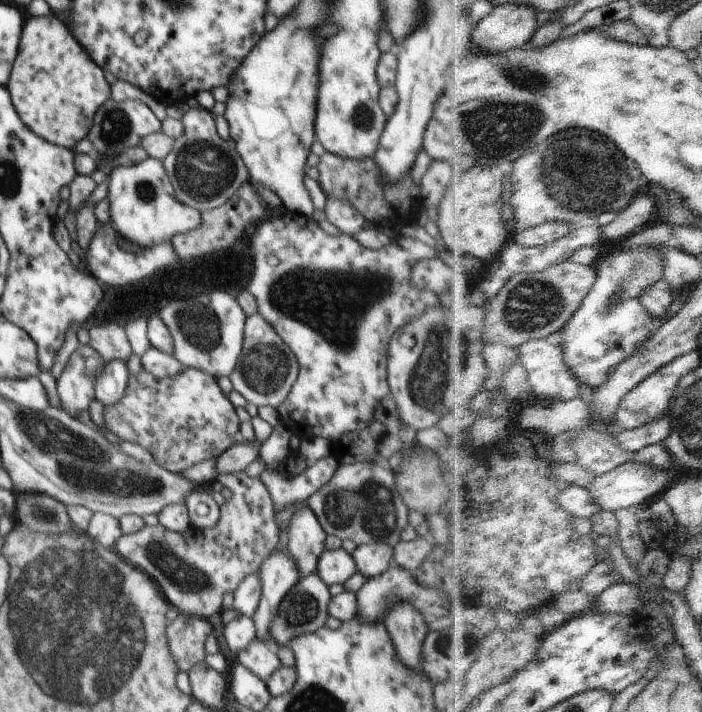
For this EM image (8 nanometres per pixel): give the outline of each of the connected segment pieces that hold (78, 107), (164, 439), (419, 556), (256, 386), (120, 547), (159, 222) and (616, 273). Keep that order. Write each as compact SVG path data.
M54 14L26 20L8 86L20 120L40 138L73 150L88 136L98 108L110 95L104 71Z
M188 367L184 368L178 376L172 376L172 378L167 378L163 381L156 381L144 370L141 371L138 376L130 378L130 384L128 385L126 394L122 396L116 404L104 407L104 426L106 426L106 430L110 430L114 436L118 436L121 441L130 441L131 443L143 446L148 452L150 452L150 454L152 454L152 456L154 456L154 461L160 466L163 466L166 470L169 470L171 473L182 473L184 470L195 464L204 462L205 460L217 459L223 452L226 452L238 437L240 419L236 414L236 407L234 407L232 402L230 402L230 399L224 395L222 388L218 386L217 380L201 370Z
M424 531L412 541L399 541L393 548L393 559L400 568L413 573L432 552L434 543Z
M260 313L246 317L242 354L238 358L236 368L230 373L232 386L238 394L242 394L247 402L259 406L278 407L291 391L299 375L297 356L289 346L276 334L269 321Z
M232 472L220 474L215 481L220 482L224 488L232 490L232 496L226 499L220 507L220 518L212 528L199 530L190 527L184 532L169 531L162 524L144 525L134 534L123 534L115 544L117 553L137 569L144 571L154 580L170 606L180 610L180 613L198 616L204 619L213 614L221 614L222 602L226 593L236 592L238 585L250 574L257 572L262 561L270 552L274 552L279 542L280 530L274 520L274 508L270 493L260 477L248 476L246 472Z
M150 157L140 164L116 167L108 173L109 217L124 239L150 248L164 240L171 242L177 234L190 232L202 224L201 212L178 200L163 161Z
M641 245L637 248L620 250L620 252L607 252L605 258L601 258L596 264L598 282L594 290L590 292L582 308L578 310L574 318L561 331L561 346L563 360L571 374L578 378L582 384L592 388L594 393L602 384L610 380L610 376L617 371L618 366L636 356L650 344L650 340L658 334L663 327L663 322L654 317L648 308L642 303L642 296L649 294L652 288L665 285L666 281L666 252L662 254L659 246Z

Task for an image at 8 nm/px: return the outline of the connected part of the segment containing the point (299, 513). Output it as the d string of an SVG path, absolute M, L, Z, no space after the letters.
M308 504L300 506L290 520L286 532L288 552L300 570L300 579L306 578L317 572L318 558L326 549L327 534Z

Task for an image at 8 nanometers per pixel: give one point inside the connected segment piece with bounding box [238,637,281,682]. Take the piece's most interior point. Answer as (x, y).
(261, 659)

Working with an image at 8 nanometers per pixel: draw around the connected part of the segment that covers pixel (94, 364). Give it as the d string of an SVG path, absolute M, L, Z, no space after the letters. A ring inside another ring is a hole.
M80 343L78 349L68 358L56 384L61 406L70 416L77 419L79 413L88 412L90 402L96 400L94 386L96 386L96 378L104 370L104 365L103 358L89 344Z

